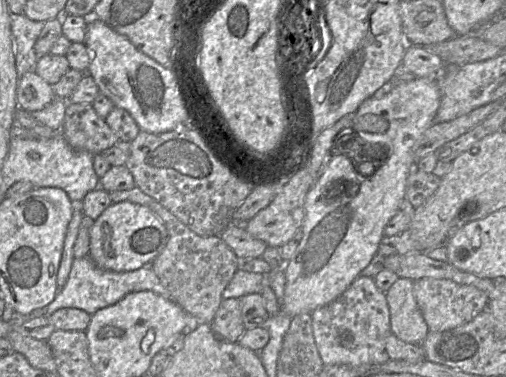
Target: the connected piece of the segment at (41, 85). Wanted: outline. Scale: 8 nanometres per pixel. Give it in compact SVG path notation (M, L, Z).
M34 70L20 77L17 85L17 104L28 112L39 111L55 98L52 86L43 80Z

